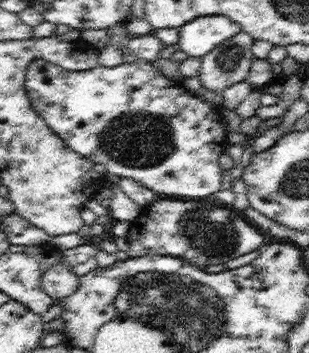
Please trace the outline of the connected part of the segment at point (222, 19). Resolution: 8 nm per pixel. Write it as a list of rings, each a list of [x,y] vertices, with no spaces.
[[[228,16],[201,17],[182,26],[180,44],[188,56],[203,59],[241,32],[243,27]]]

